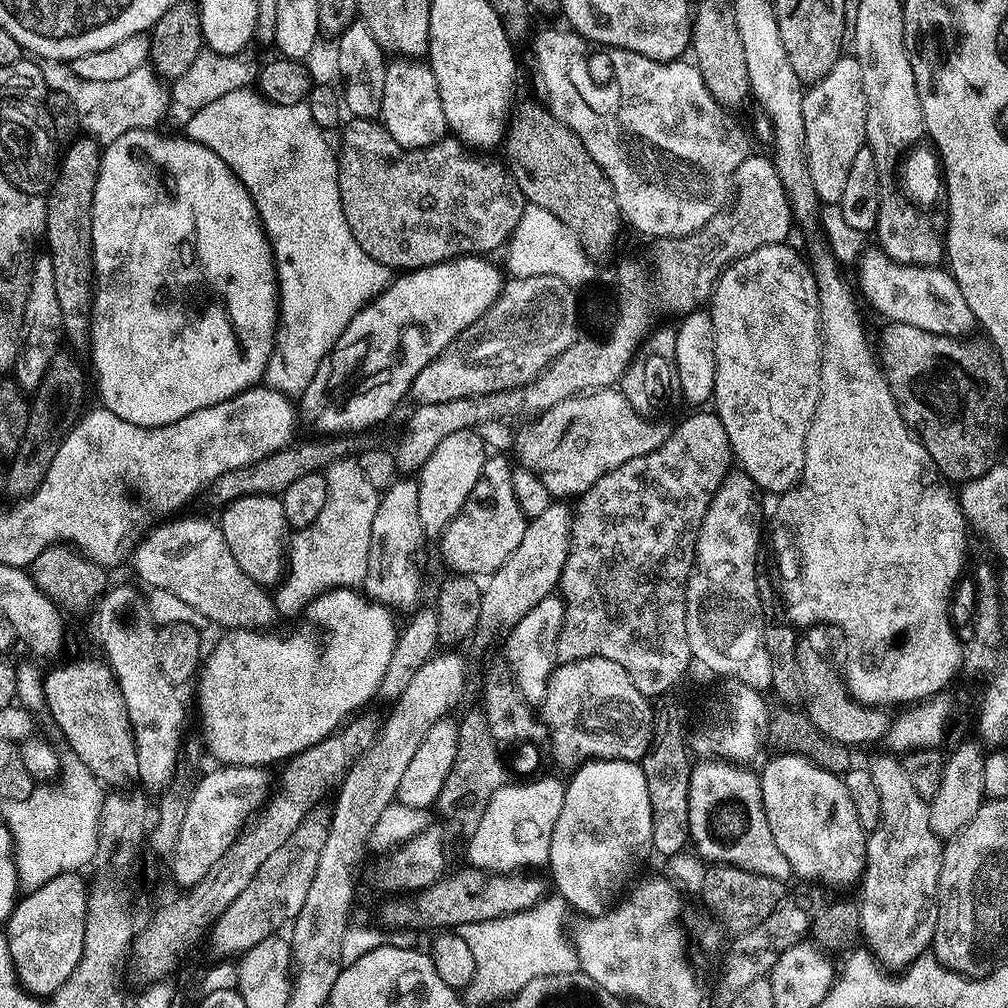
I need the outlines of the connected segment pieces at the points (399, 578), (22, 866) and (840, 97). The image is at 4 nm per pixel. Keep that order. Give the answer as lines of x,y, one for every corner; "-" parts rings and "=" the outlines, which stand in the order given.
398,478
389,488
381,491
378,510
374,513
374,523
370,530
370,554
362,591
369,600
383,604
386,608
411,609
417,603
415,600
420,590
420,572
416,569
416,555
420,552
420,543
426,540
420,517
421,507
420,486
415,479
=
79,762
73,763
73,768
63,769
59,784
60,788
46,786
44,790
33,790
30,798
10,800
3,805
2,820
12,834
21,889
41,888
50,878
58,878
63,872
76,872
96,858
98,822
105,793
96,777
=
840,55
838,62
830,66
830,74
826,74
826,78
822,78
805,91
802,122
806,126
806,154
814,190
821,205
839,205
846,187
846,177
850,174
850,165
858,155
858,150
866,146
866,90
862,86
862,66
858,66
855,55

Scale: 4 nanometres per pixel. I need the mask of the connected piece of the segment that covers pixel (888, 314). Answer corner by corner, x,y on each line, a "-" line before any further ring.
879,250
865,251
859,261
860,288
864,291
866,299
872,303
876,312
881,312
885,321
893,324
905,324
906,326
918,326
918,330
926,330
930,334
939,336
951,336
953,338
964,338
972,331
977,331
976,316
966,306
966,298
962,298
962,290
958,290
958,282
954,279
951,271
940,266
903,266
893,264
884,252

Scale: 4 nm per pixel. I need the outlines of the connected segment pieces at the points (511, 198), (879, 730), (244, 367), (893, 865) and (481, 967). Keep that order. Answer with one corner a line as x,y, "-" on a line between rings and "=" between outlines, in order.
349,119
340,134
338,190
342,210
354,242
374,262
389,270
429,268
457,256
492,254
488,252
507,245
514,226
518,226
518,218
522,218
526,201
503,163
495,164
484,157
487,155
469,150
463,140
451,134
429,148
404,148
376,120
=
801,639
796,646
796,661
802,670
804,683
803,711
808,713
810,722
839,744
855,746
855,744
872,744
875,740
883,741
888,735
890,717
880,706
864,704
855,700
849,692
847,683
839,667
828,661
828,656
812,640
=
143,128
142,130
130,130
122,134
114,142
110,142
103,149
100,157
100,169
98,170
98,186
94,190
94,206
92,207
92,270
94,273
94,287
92,290
92,310
88,326
88,339
92,348
92,368
96,371
96,388
100,391
99,403
108,408
118,418
126,418
126,422
134,422
138,426
157,428
170,422
178,422
178,418
186,418
186,414
194,414
194,410
202,410
206,406
214,406
234,398
238,393
245,392
247,388
255,388
264,380
264,371
268,365
268,359
272,353
272,347
276,341
278,327
278,281
276,278
276,261
272,259
272,248
268,245
268,238
260,226
260,219
256,214
256,208
252,205
249,194
241,186
240,181
225,167
216,154
208,148
185,138
183,135
163,136
160,130
=
895,755
876,756
866,771
874,790
878,790
880,821
867,837
864,874
858,881
860,888
860,936
883,967
889,970
903,970
914,963
919,956
931,949
934,930
938,922
938,874
942,866
944,844
930,828
929,801
924,800
910,783
906,770
902,770
900,760
=
550,894
526,912
461,926
458,935
470,946
476,971
471,986
466,989
467,1003
504,1002
522,990
526,982
534,982
534,978
565,976
567,972
577,971
575,943
569,933
568,936
564,933
568,915
568,903
558,894

